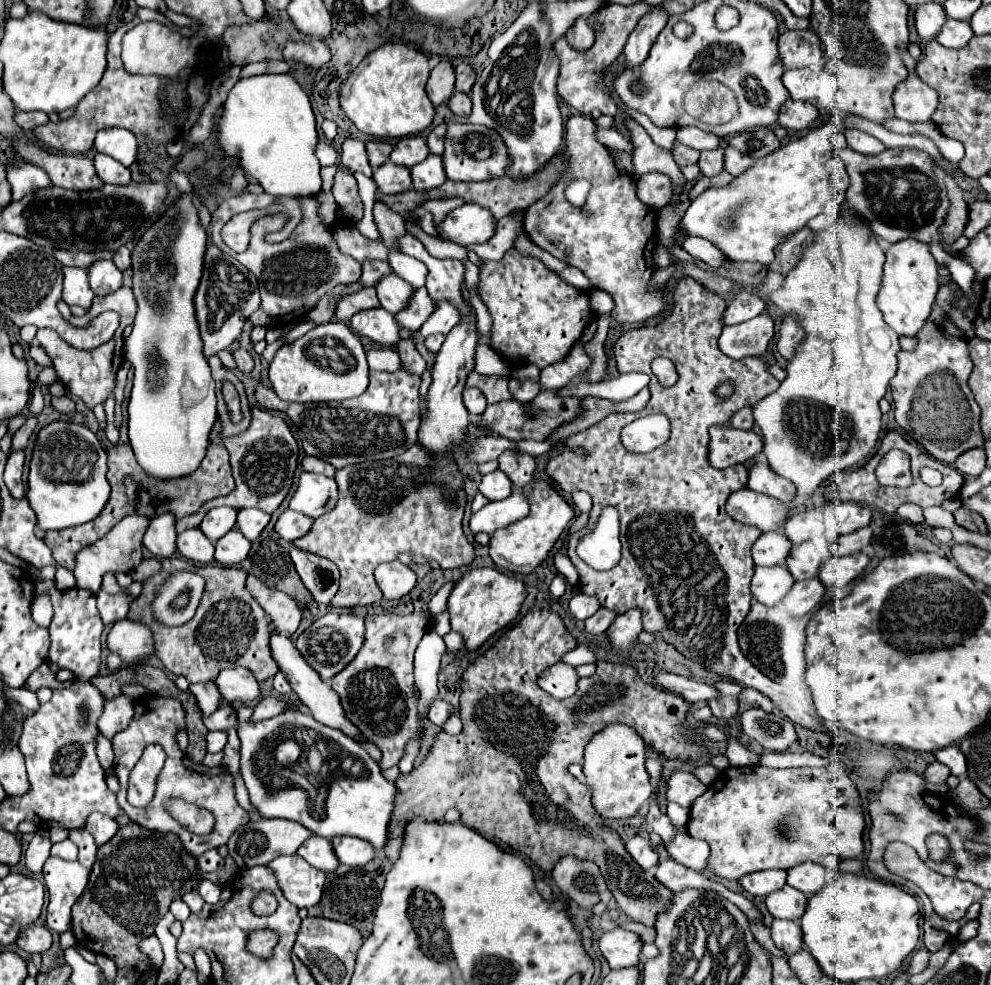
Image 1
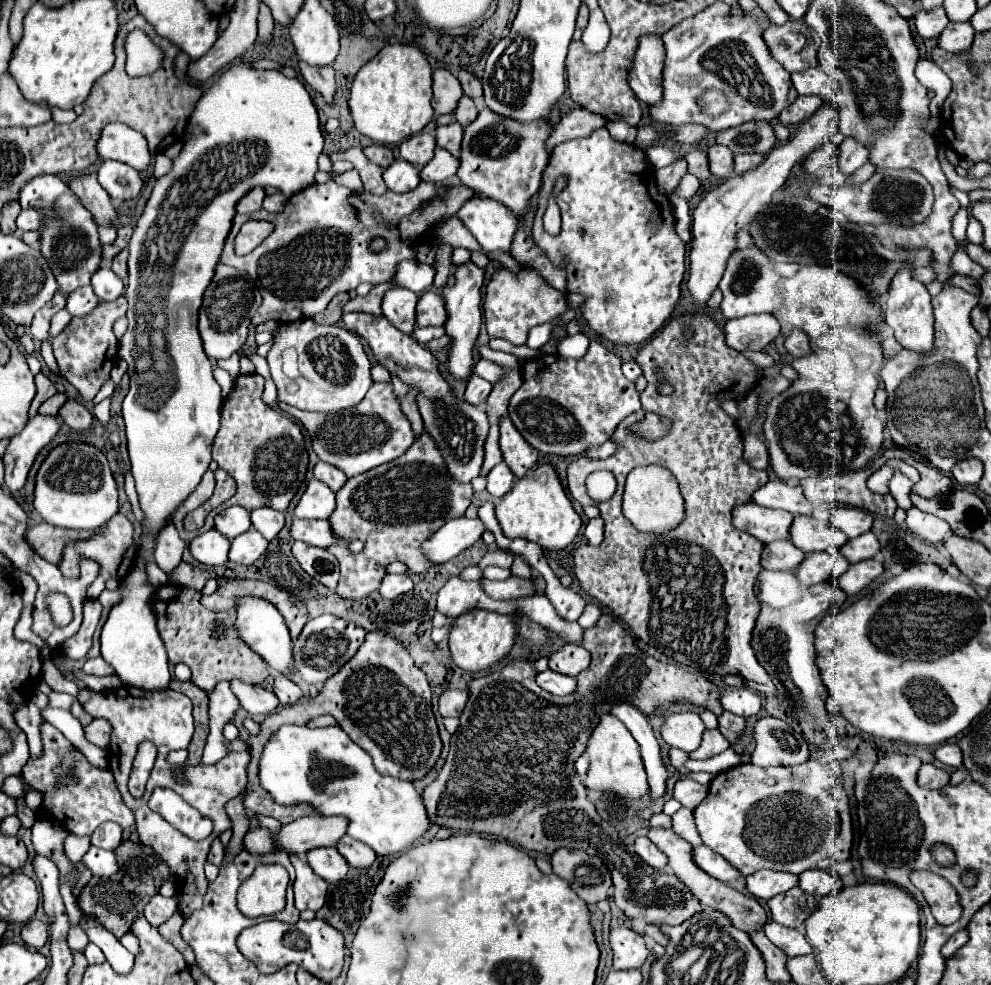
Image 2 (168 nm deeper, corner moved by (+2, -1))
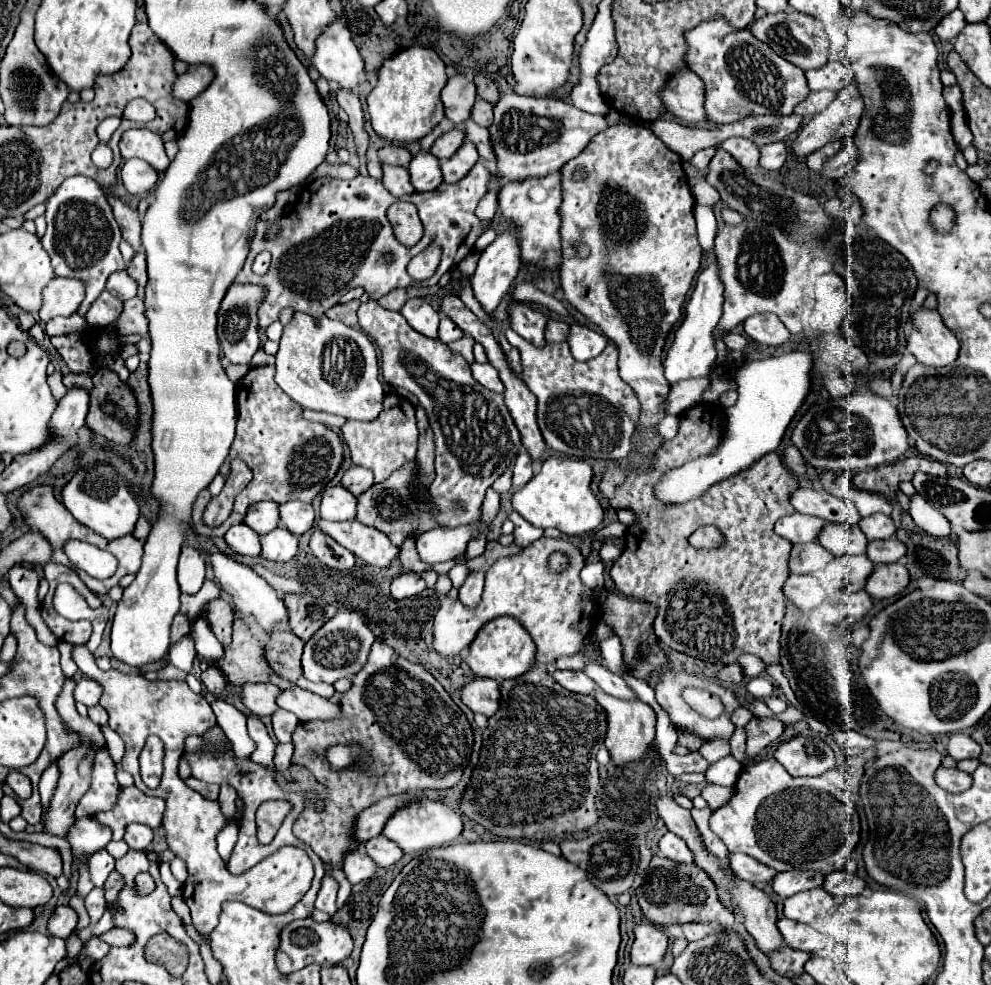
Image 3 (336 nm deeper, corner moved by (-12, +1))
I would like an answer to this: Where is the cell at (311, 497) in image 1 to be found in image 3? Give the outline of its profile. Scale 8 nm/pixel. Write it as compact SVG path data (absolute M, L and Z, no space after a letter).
M341 484L327 486L321 494L319 516L325 520L353 520L355 518L355 496Z

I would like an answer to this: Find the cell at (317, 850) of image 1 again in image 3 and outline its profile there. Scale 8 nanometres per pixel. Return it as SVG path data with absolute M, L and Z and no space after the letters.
M353 848L353 850L349 850L349 852L345 854L341 868L343 868L347 880L349 880L351 884L357 884L357 882L361 882L361 880L371 878L377 866L375 866L375 862L367 856L367 852L365 852L363 848Z

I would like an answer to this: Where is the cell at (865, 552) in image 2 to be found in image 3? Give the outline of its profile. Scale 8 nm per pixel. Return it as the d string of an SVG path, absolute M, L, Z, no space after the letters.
M893 536L893 538L887 538L887 540L871 540L867 544L867 552L865 554L875 564L891 564L891 562L897 562L899 558L903 558L905 552L907 552L905 544L899 542Z

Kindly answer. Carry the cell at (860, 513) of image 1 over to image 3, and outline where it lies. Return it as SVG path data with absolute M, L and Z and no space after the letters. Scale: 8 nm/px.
M871 514L867 518L859 520L859 528L863 530L863 534L869 540L877 540L877 538L891 538L895 534L895 524L889 516L885 514Z

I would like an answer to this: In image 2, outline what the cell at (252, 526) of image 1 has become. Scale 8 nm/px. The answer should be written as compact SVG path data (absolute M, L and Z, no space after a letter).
M269 506L257 508L251 512L251 522L257 532L261 532L267 540L273 540L285 526L285 512L277 512Z

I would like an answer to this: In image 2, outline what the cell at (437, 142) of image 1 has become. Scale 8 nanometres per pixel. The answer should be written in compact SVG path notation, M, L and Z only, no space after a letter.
M457 122L437 128L437 144L449 150L453 156L461 154L461 136L463 136L463 128Z

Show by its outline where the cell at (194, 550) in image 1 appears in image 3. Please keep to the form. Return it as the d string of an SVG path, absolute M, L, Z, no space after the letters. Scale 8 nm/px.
M245 524L231 526L223 536L227 546L241 556L259 556L259 534L255 534Z

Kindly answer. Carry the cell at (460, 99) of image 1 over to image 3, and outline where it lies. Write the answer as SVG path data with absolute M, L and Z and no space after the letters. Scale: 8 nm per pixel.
M477 100L473 110L471 110L471 120L477 122L479 126L487 128L491 124L491 118L493 118L493 106L489 102L483 102L483 100Z

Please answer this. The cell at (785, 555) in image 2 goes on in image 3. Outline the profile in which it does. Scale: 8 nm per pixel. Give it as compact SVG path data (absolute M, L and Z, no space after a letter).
M807 542L807 544L793 544L791 548L791 558L789 558L789 570L793 574L811 574L835 558L831 552L827 552L821 544L817 542Z

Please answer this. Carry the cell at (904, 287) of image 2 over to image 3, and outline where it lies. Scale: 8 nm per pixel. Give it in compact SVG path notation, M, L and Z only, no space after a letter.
M919 308L911 316L911 332L907 338L907 350L917 358L917 362L927 366L947 366L955 362L959 352L959 342L951 330L943 324L937 310Z

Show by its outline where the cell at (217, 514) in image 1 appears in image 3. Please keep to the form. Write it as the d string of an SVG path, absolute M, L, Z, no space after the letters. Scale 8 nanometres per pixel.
M275 502L253 504L247 510L243 524L247 524L257 534L267 534L269 530L279 526L279 504L275 504Z

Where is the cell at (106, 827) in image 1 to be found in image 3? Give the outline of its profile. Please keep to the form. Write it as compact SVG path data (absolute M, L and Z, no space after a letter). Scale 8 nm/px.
M129 824L125 828L125 836L123 836L123 840L127 842L129 848L141 850L141 852L147 850L151 838L153 838L153 830L147 828L147 826L143 826L143 824Z

